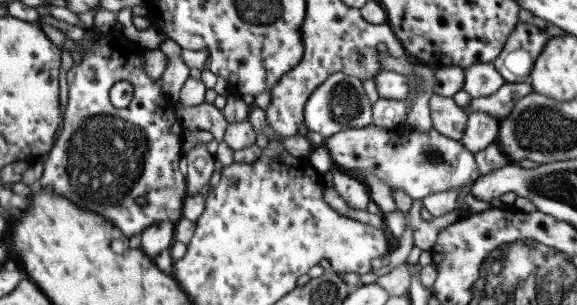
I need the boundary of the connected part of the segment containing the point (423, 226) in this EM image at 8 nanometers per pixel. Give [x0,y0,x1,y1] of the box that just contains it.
[408,200,470,252]

